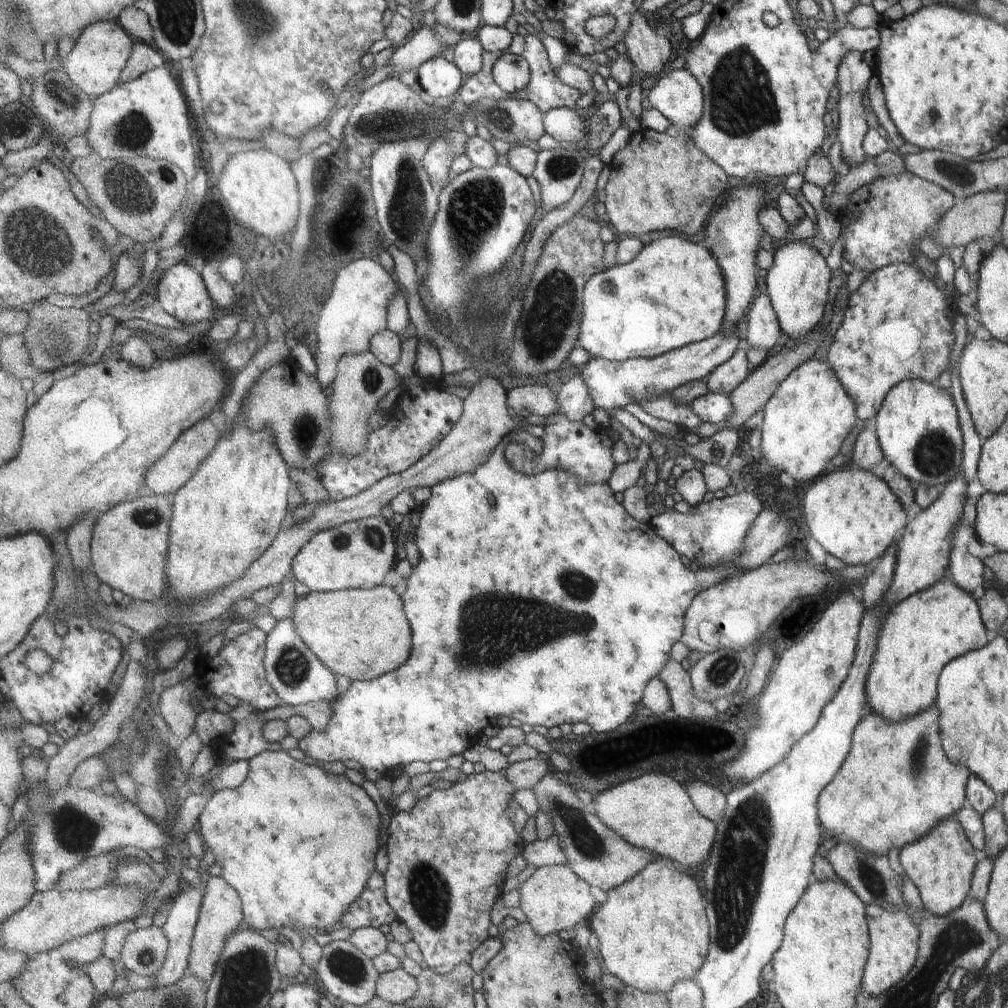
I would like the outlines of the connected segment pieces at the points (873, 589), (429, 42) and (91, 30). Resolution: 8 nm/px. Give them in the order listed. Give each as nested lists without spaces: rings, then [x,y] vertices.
[[[897,541],[894,542],[885,554],[872,564],[872,572],[864,581],[862,600],[865,609],[870,609],[876,603],[881,602],[881,598],[888,591],[893,580],[893,571],[895,570],[897,554]]]
[[[440,22],[433,27],[423,25],[404,47],[397,49],[390,60],[401,76],[409,69],[418,70],[426,62],[440,56],[446,45],[453,49],[466,37],[463,33],[452,31]]]
[[[118,20],[115,22],[101,21],[92,24],[76,41],[76,46],[72,49],[62,69],[90,97],[102,97],[119,87],[121,77],[128,67],[134,49],[131,34],[119,24]]]

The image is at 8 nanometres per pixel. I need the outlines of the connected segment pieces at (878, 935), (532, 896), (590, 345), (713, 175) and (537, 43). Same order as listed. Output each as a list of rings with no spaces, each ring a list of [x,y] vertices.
[[[868,905],[865,909],[869,929],[869,954],[862,976],[861,991],[877,996],[904,979],[912,969],[918,951],[920,932],[914,920],[902,907],[884,909]]]
[[[569,865],[540,867],[520,889],[521,908],[535,926],[536,933],[547,936],[573,930],[582,922],[592,918],[600,908],[592,894],[592,886],[580,877]]]
[[[684,235],[666,236],[666,238],[660,238],[660,240],[652,241],[650,244],[646,245],[639,258],[632,263],[626,265],[617,264],[607,271],[595,275],[588,282],[587,291],[585,292],[585,312],[583,330],[580,336],[580,346],[587,349],[593,357],[599,357],[610,361],[623,362],[629,359],[638,359],[639,357],[660,357],[696,343],[697,341],[704,341],[716,335],[721,330],[725,315],[726,288],[719,262],[715,260],[715,257],[709,250],[706,250],[704,246],[700,246],[700,243],[694,244],[692,239],[684,238]]]
[[[678,126],[666,133],[643,130],[632,134],[626,148],[615,154],[610,169],[612,173],[605,187],[606,196],[602,200],[610,225],[619,237],[639,237],[662,230],[677,230],[694,237],[704,228],[706,218],[710,216],[718,198],[728,190],[727,172],[696,146],[688,130]]]
[[[517,33],[514,35],[512,47],[507,53],[521,55],[523,58],[526,58],[531,65],[532,79],[530,86],[528,86],[524,92],[514,94],[516,98],[528,98],[528,101],[534,102],[544,114],[551,112],[553,109],[560,109],[561,107],[578,109],[578,102],[580,102],[580,98],[585,94],[560,81],[557,72],[552,70],[552,62],[550,62],[550,56],[548,56],[546,46],[542,44],[542,40],[540,40],[536,34],[521,35]]]

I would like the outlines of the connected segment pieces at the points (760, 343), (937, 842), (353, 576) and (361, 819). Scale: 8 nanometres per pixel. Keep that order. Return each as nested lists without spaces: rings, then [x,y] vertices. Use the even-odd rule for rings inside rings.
[[[767,294],[755,296],[750,316],[748,316],[746,332],[748,332],[746,340],[742,342],[745,347],[769,353],[774,351],[774,346],[783,331],[780,329]]]
[[[954,816],[940,820],[923,838],[900,849],[900,864],[918,887],[924,908],[932,915],[946,915],[963,904],[971,890],[971,879],[977,864],[974,850]]]
[[[383,516],[353,521],[320,532],[296,558],[293,567],[296,580],[306,584],[311,591],[319,592],[380,587],[403,555],[397,544],[397,533],[394,523]]]
[[[280,750],[280,751],[267,751],[262,755],[259,755],[256,759],[250,761],[251,772],[250,777],[247,782],[244,782],[242,787],[236,789],[225,789],[224,791],[220,791],[215,794],[215,798],[210,800],[206,811],[203,813],[201,817],[201,827],[202,827],[202,836],[205,839],[205,842],[210,850],[214,852],[217,857],[217,867],[219,871],[222,872],[222,877],[238,892],[238,895],[242,898],[243,901],[243,910],[246,916],[246,926],[254,928],[258,931],[266,930],[273,928],[275,932],[282,928],[282,926],[287,926],[296,930],[296,926],[301,928],[308,928],[311,926],[312,928],[317,928],[320,931],[330,930],[334,928],[336,923],[340,923],[343,920],[344,914],[352,907],[352,904],[355,904],[367,890],[368,884],[372,876],[374,876],[376,870],[376,854],[380,850],[380,828],[382,828],[382,814],[380,814],[380,808],[378,808],[378,804],[372,800],[372,796],[362,788],[362,786],[358,786],[356,782],[352,782],[348,776],[334,774],[334,772],[326,772],[322,766],[310,766],[310,764],[306,764],[306,762],[302,762],[297,760],[289,751]]]

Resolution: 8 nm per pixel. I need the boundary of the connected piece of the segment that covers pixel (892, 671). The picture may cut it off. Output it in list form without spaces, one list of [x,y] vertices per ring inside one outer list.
[[[946,576],[932,587],[911,595],[891,607],[883,619],[878,645],[866,680],[866,697],[870,711],[890,721],[904,721],[932,707],[937,700],[937,681],[944,666],[964,652],[986,646],[987,629],[979,613],[977,600]]]

